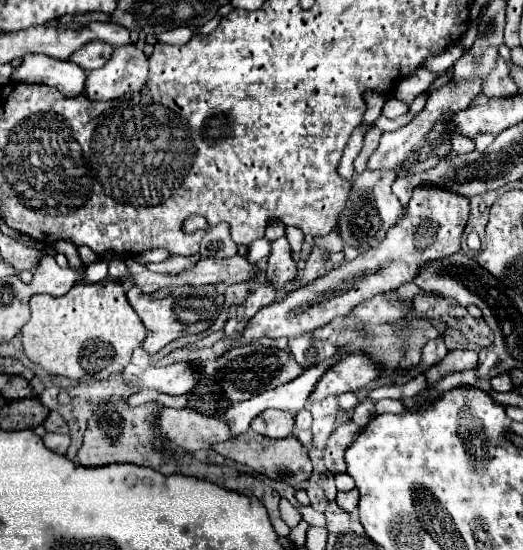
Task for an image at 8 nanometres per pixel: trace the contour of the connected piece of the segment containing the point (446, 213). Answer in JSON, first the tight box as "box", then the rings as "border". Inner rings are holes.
{"box":[238,187,470,345],"border":[[[418,187],[408,203],[406,215],[396,223],[384,243],[372,251],[364,251],[350,263],[342,263],[328,271],[324,277],[312,281],[310,285],[288,293],[282,301],[264,307],[256,313],[256,317],[248,323],[242,333],[238,345],[252,343],[260,337],[288,337],[294,339],[298,335],[312,333],[314,329],[330,323],[336,317],[346,317],[352,309],[372,299],[374,295],[382,295],[388,291],[396,291],[400,285],[410,283],[416,279],[416,271],[430,263],[432,259],[442,259],[460,251],[460,241],[464,227],[470,215],[470,201],[460,197],[452,191],[438,189],[438,187]],[[418,229],[420,229],[420,243],[418,243]]]}

